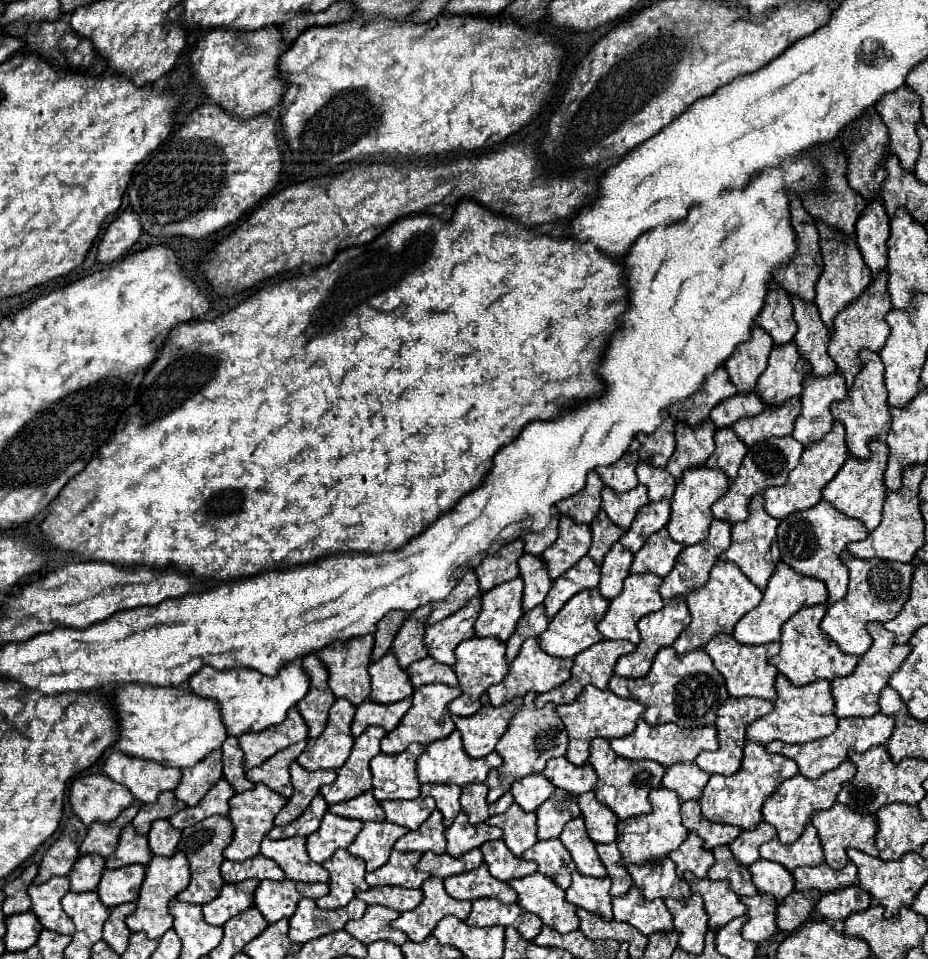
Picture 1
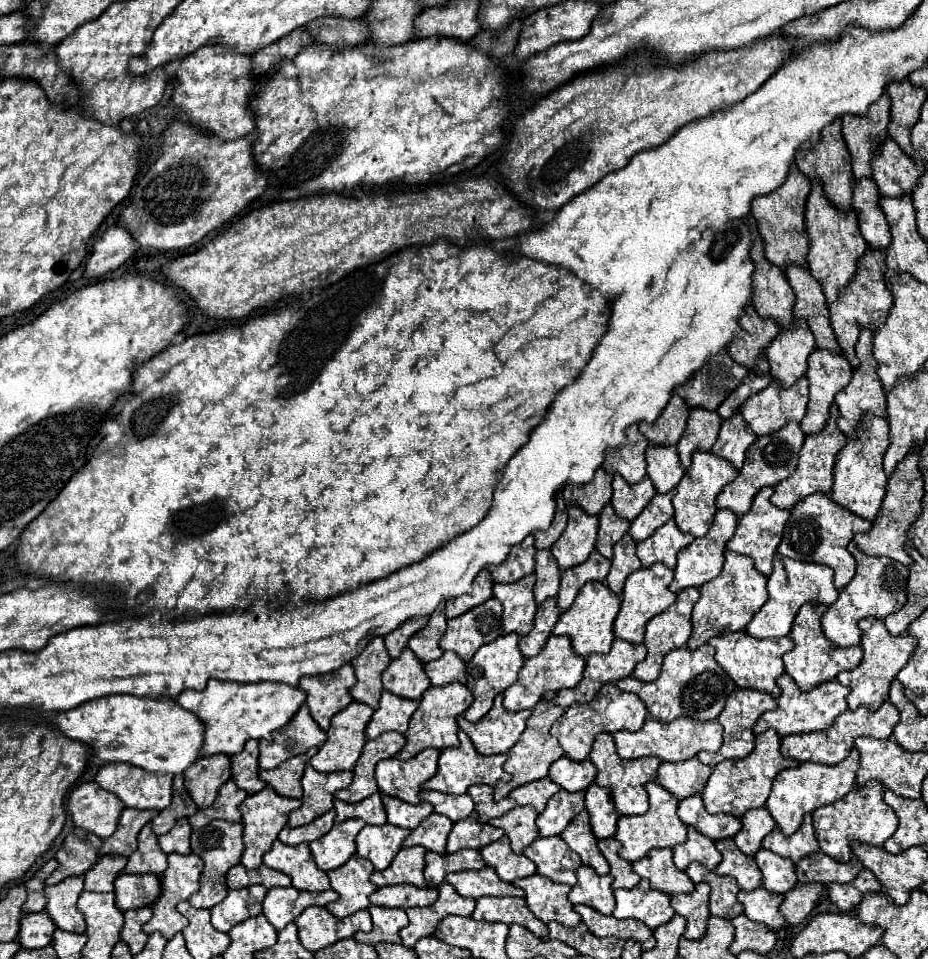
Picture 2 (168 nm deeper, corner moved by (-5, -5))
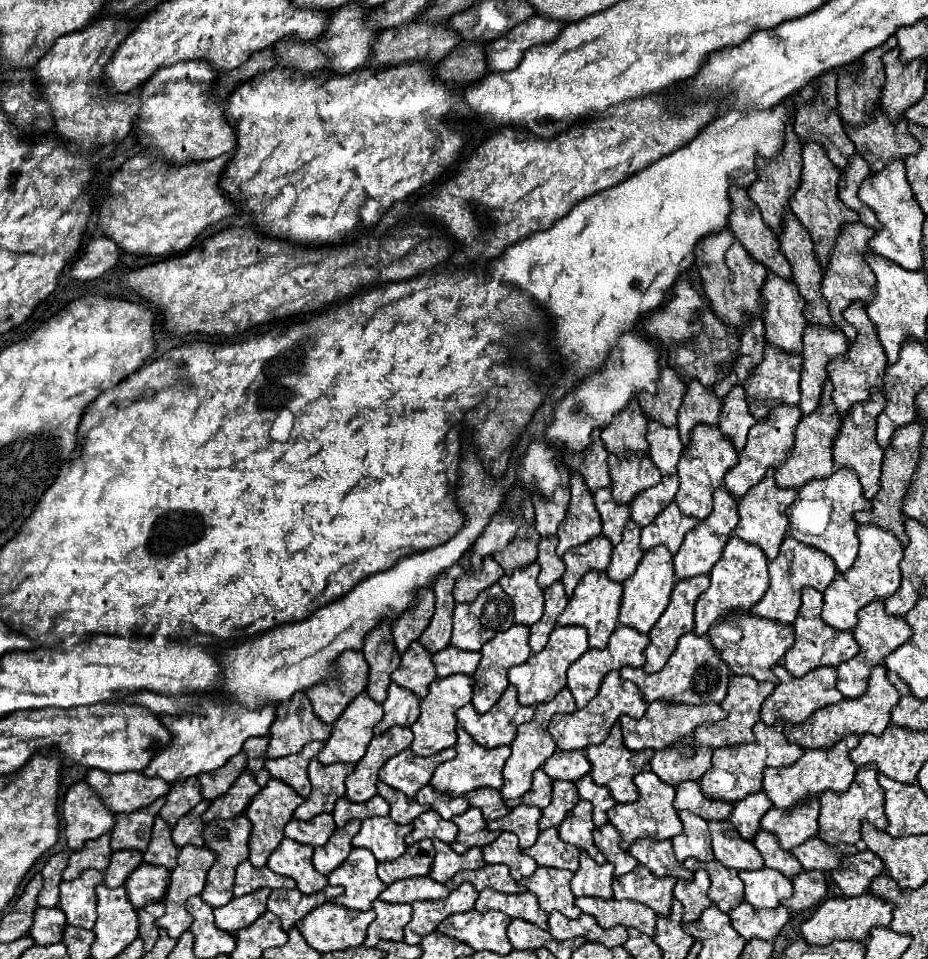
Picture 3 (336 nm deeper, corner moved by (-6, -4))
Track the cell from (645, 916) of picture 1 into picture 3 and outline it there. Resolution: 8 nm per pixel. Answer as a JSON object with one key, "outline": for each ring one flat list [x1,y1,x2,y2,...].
{"outline":[[636,867,636,871,614,879,614,897,630,899,650,907,656,915,668,917,672,907,672,889,676,885,674,877,656,879,646,867]]}

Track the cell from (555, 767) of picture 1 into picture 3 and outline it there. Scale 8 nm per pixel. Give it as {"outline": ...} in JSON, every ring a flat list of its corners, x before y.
{"outline":[[558,749,546,763,544,773,552,779,560,781,578,781,586,773,590,773,590,761,586,759,584,751,562,751]]}

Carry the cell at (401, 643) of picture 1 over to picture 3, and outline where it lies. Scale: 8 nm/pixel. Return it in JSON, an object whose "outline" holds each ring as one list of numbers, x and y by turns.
{"outline":[[440,577,434,583,434,595,436,595,436,613,430,621,430,625,420,635,420,645,428,653,438,653,444,647,450,645,450,633,452,633,452,613,454,613,454,599,452,599,452,587,454,581,448,577]]}

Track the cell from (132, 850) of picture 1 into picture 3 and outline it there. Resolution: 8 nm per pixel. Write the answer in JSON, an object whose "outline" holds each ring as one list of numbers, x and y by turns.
{"outline":[[156,817,154,827,152,827,152,839,148,843,148,849,144,851,144,863,166,867,168,871,172,871,176,867,178,849,172,843,170,831,172,829,164,823,164,819]]}

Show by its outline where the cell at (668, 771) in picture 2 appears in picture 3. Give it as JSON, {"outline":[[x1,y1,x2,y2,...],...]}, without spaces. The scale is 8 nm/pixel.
{"outline":[[680,745,666,747,658,751,650,761,652,771,672,787,684,781,700,781,702,775,710,769,710,751,700,747,692,747,692,755,684,755,682,751,684,749]]}

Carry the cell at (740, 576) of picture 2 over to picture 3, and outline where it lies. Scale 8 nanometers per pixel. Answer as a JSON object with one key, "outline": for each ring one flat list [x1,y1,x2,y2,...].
{"outline":[[732,537,726,547,724,553,720,557,720,561,714,565,714,569,710,571,710,587,698,597,696,607,694,607,694,633,696,635,706,635,708,629,716,623,722,621,728,613,732,611,750,611,756,601,760,601,764,597,764,593,770,587,770,577,768,577,768,567,766,567,766,557,760,551,760,547,756,545,748,545,742,539]]}

